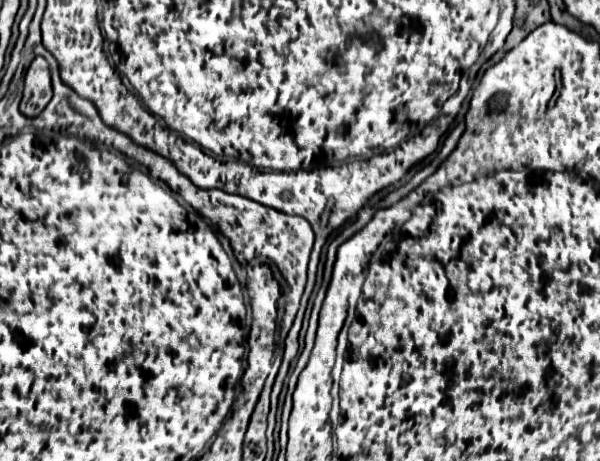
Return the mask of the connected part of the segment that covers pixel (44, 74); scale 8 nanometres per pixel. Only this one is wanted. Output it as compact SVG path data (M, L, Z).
M34 58L26 72L26 86L24 96L20 102L20 112L28 118L38 116L48 102L52 100L52 86L50 86L50 72L44 58Z

